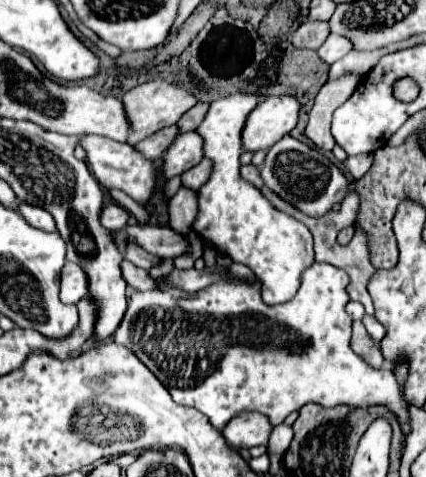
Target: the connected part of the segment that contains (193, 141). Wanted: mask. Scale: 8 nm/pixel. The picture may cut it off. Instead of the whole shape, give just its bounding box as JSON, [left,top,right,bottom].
[163,131,203,179]

